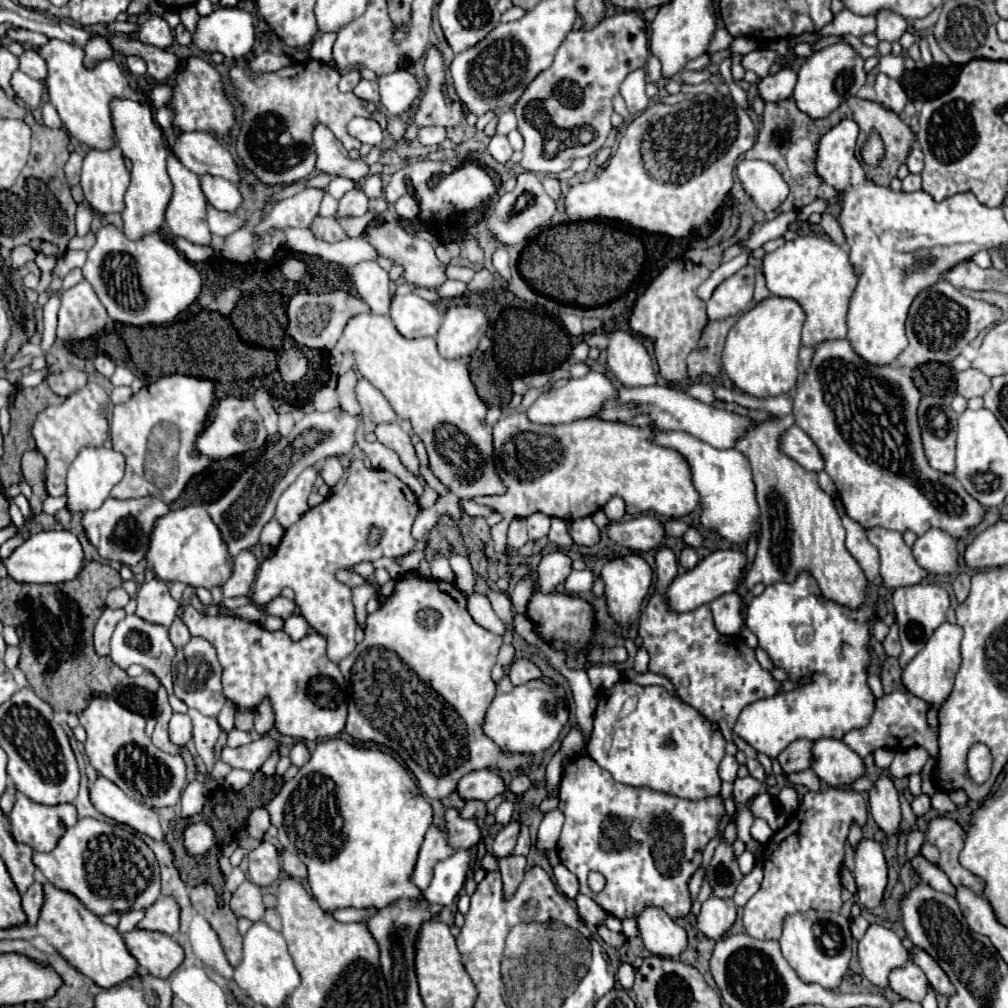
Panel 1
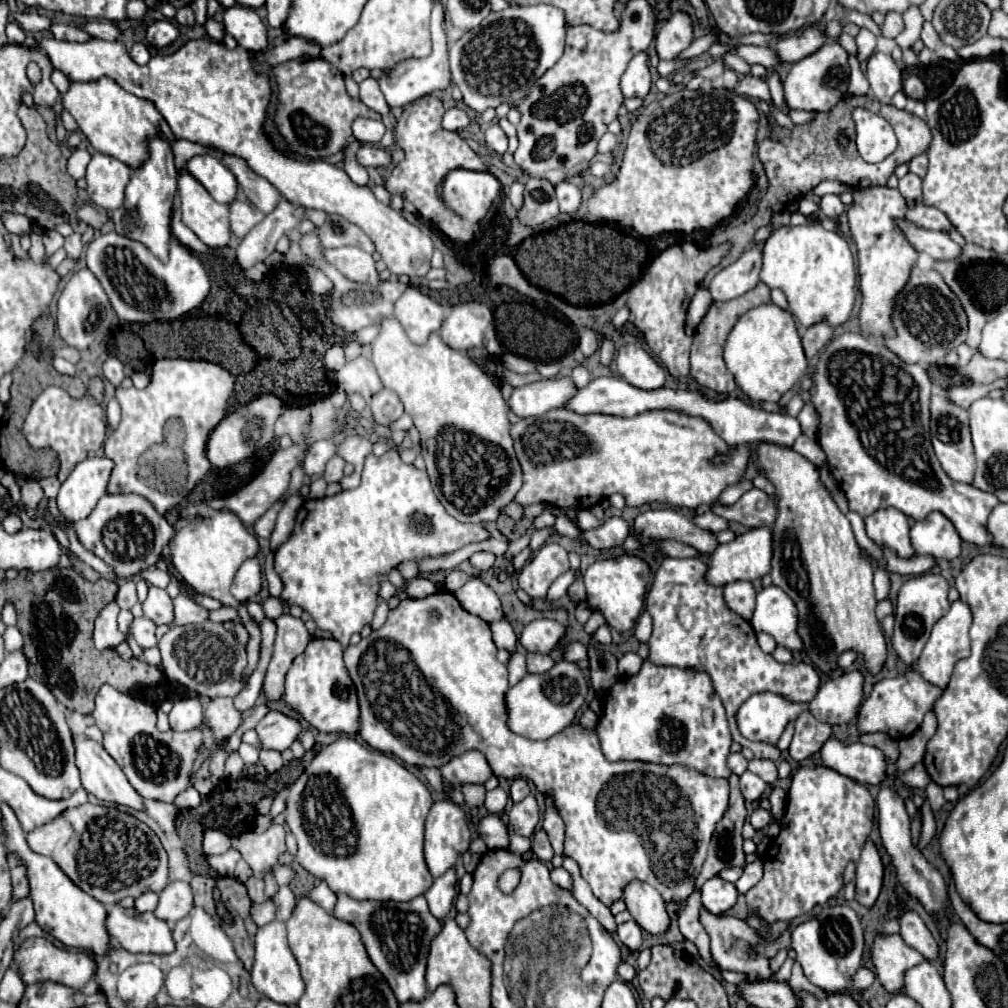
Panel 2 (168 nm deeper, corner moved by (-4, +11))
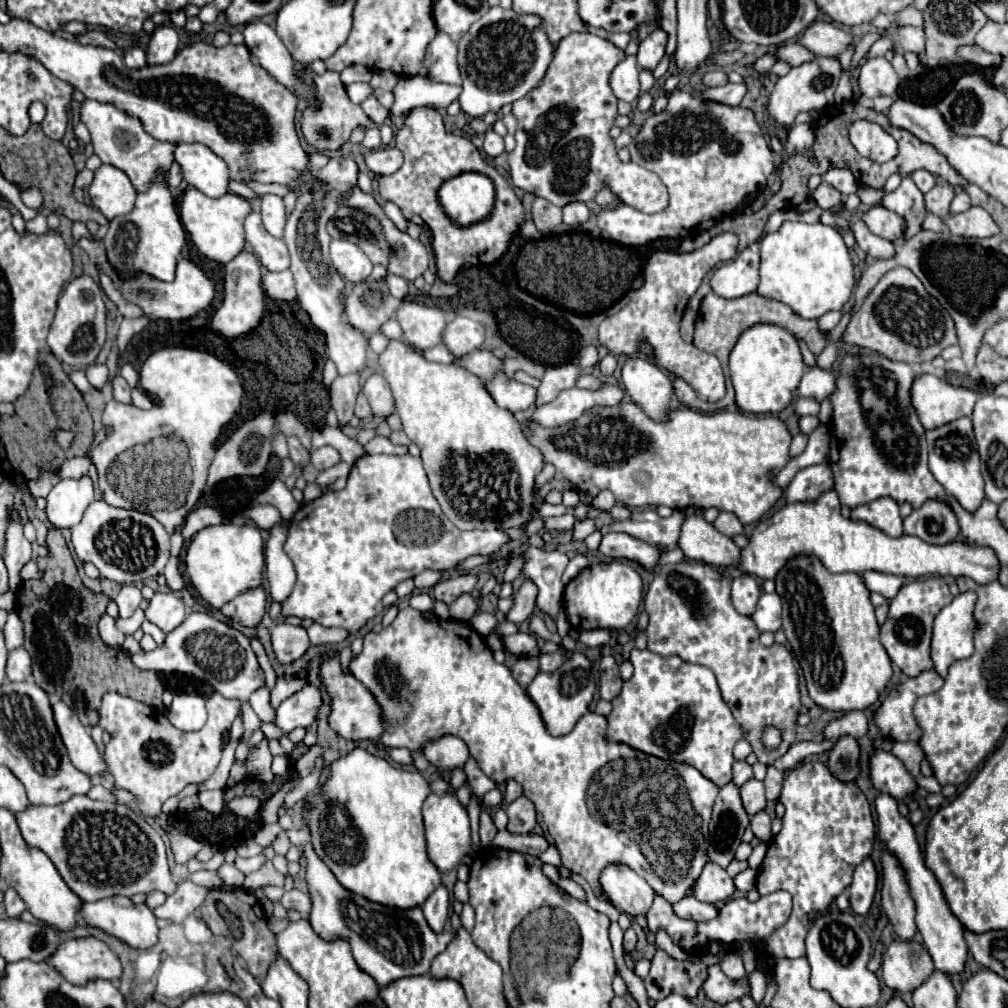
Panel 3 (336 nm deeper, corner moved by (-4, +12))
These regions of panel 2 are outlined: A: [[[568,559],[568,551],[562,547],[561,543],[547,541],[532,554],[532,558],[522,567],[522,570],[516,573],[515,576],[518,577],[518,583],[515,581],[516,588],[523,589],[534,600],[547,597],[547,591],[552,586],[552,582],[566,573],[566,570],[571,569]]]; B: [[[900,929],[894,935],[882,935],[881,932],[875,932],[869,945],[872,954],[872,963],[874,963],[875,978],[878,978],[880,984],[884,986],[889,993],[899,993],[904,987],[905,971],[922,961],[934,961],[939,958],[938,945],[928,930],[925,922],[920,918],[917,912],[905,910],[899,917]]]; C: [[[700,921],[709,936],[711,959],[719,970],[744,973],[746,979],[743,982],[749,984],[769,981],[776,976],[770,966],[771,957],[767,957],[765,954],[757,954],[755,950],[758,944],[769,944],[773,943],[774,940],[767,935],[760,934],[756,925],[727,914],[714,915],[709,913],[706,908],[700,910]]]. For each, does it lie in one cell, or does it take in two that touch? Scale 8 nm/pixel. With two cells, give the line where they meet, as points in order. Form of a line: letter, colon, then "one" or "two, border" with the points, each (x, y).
A: one
B: two, border (899, 931), (901, 938), (909, 946), (915, 948), (924, 960)
C: one

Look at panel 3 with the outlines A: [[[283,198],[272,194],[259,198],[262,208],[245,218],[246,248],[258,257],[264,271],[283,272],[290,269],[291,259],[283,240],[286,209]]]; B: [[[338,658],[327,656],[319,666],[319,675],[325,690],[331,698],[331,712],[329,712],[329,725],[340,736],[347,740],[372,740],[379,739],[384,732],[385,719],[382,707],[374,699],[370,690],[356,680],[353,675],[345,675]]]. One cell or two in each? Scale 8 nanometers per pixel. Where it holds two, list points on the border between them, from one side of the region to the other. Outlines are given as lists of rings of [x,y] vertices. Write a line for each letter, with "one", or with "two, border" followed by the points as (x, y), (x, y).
A: two, border (259, 209), (262, 226), (270, 234), (282, 239)
B: one

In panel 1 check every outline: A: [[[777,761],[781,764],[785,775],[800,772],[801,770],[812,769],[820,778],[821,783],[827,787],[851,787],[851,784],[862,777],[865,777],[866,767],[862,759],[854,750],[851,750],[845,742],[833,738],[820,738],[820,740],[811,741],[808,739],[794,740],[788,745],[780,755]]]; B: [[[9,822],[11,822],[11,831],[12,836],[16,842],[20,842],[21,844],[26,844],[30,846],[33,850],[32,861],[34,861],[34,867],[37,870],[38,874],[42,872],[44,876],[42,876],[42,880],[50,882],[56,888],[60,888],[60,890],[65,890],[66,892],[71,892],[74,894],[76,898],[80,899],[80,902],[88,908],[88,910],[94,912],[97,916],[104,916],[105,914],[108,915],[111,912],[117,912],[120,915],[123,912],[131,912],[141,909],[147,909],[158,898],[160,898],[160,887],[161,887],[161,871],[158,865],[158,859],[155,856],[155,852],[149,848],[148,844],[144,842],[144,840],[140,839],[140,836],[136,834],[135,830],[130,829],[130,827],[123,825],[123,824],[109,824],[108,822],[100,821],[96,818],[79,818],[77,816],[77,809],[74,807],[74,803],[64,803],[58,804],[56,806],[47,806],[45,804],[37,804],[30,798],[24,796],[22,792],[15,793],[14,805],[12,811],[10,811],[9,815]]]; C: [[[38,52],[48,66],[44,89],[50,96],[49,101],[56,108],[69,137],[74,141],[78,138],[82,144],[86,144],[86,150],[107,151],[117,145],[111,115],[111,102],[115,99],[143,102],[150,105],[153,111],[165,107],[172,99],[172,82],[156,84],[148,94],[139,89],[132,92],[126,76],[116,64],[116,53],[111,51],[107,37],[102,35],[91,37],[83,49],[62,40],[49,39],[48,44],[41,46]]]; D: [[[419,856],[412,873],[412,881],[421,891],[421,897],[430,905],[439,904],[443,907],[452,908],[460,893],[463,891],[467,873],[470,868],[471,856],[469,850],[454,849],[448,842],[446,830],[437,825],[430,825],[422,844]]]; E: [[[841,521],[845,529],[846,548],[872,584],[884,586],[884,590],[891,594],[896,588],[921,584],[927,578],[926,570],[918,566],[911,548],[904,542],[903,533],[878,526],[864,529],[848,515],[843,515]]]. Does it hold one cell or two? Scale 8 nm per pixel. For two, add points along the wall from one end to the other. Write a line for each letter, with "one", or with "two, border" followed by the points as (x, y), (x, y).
A: two, border (814, 741), (811, 748), (813, 757), (811, 767)
B: two, border (79, 819), (59, 838), (57, 844), (49, 851), (33, 851)
C: two, border (83, 49), (82, 63), (89, 68), (93, 68), (102, 60), (115, 58)
D: two, border (457, 851), (442, 859), (433, 868), (429, 883), (421, 891)
E: two, border (867, 529), (867, 540), (878, 553), (878, 575), (884, 585)

